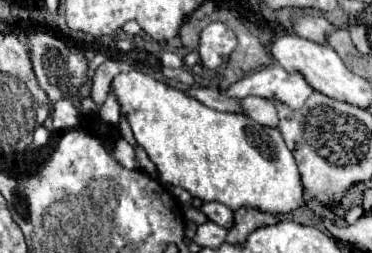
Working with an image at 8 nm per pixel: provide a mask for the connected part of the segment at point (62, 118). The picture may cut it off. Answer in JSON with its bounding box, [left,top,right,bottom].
[53,98,79,130]

